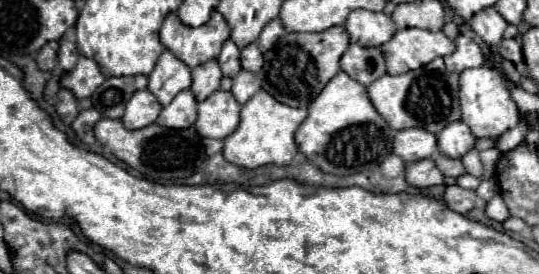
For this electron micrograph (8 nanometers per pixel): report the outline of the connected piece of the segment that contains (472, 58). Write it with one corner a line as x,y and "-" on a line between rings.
459,34
455,38
455,46
455,52
445,58
445,66
449,68
449,72
463,72
465,68
475,68
483,64
483,52
477,40

